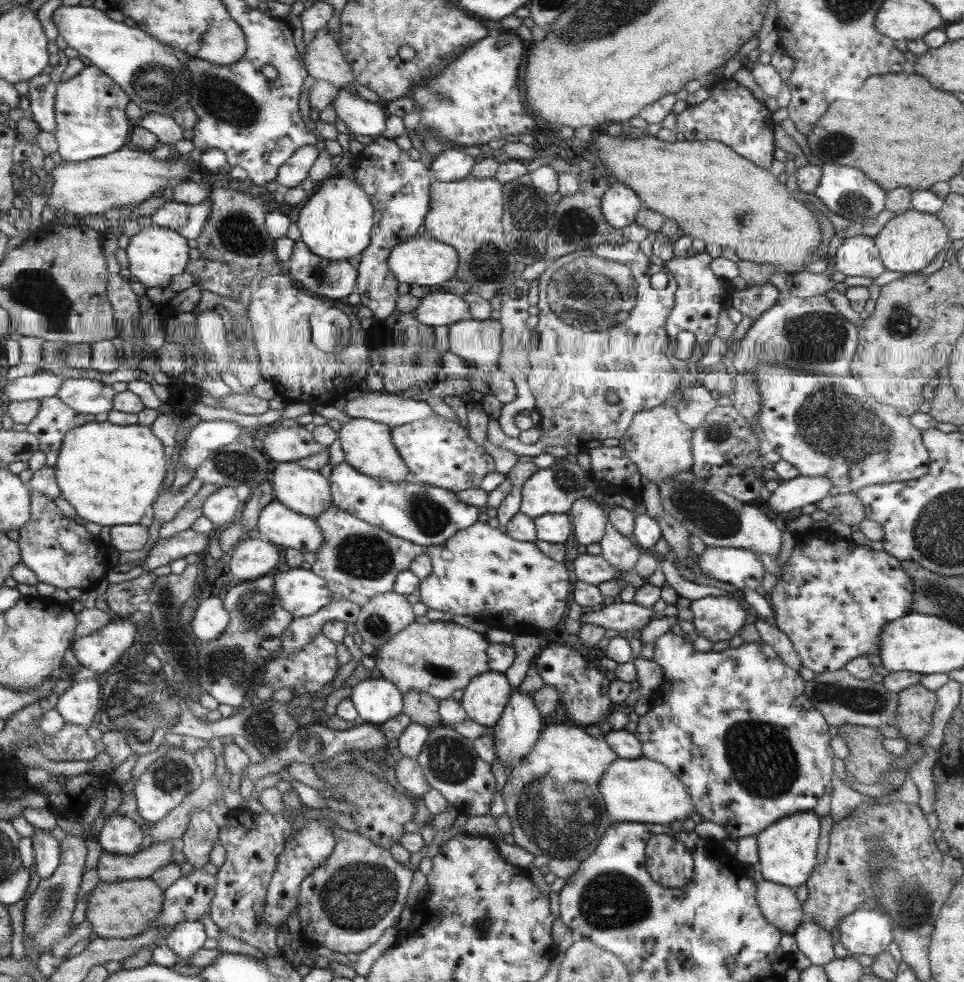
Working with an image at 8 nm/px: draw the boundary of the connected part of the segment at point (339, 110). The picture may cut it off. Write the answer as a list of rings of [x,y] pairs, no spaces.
[[[338,89],[330,104],[351,136],[377,137],[384,130],[387,114],[379,103],[363,100],[358,93]]]

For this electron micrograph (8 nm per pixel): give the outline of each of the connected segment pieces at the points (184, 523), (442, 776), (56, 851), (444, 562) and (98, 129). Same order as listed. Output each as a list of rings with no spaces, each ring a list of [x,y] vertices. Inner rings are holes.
[[[205,484],[193,495],[182,507],[179,512],[169,521],[160,525],[158,530],[158,538],[164,540],[174,534],[183,532],[190,528],[196,518],[202,515],[202,503],[213,492],[217,485]]]
[[[447,724],[433,726],[415,760],[421,766],[428,786],[438,790],[458,814],[468,817],[485,816],[489,815],[491,798],[495,794],[495,779],[490,765],[480,760],[475,753],[472,741]]]
[[[37,829],[31,837],[36,872],[41,879],[49,878],[61,864],[61,843],[49,829]]]
[[[485,522],[455,532],[443,544],[425,548],[430,558],[431,572],[419,581],[418,601],[421,604],[439,610],[451,616],[469,616],[475,622],[482,622],[488,628],[514,628],[518,624],[527,624],[536,631],[558,630],[557,622],[567,610],[569,596],[569,574],[563,563],[547,558],[537,545],[529,541],[518,541],[511,536],[501,534],[497,527],[489,528]]]
[[[90,64],[73,78],[59,81],[57,98],[57,130],[59,155],[67,163],[103,158],[118,152],[127,144],[131,124],[127,104],[131,97],[103,69]]]

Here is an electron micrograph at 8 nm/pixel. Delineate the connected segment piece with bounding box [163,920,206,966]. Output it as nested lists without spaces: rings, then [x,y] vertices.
[[[184,920],[172,926],[163,943],[179,956],[179,965],[188,965],[187,957],[203,948],[205,932],[201,921]]]

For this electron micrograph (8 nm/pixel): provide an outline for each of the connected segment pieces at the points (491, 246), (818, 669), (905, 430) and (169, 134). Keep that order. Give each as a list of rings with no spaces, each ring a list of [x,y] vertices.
[[[468,175],[466,179],[451,183],[434,181],[431,184],[430,196],[429,212],[423,226],[429,237],[451,245],[451,248],[457,252],[458,268],[455,277],[469,284],[473,290],[485,283],[499,284],[499,274],[503,274],[507,268],[513,268],[513,264],[509,264],[512,258],[503,238],[501,185],[493,178],[477,179]]]
[[[825,519],[819,520],[819,522],[815,521],[815,524],[813,522],[809,528],[805,528],[800,534],[794,534],[793,547],[781,570],[781,575],[777,577],[773,588],[766,596],[768,604],[772,609],[775,627],[790,640],[793,650],[795,650],[799,661],[801,661],[801,666],[813,671],[814,674],[843,669],[849,660],[853,660],[857,656],[866,657],[869,654],[879,656],[879,636],[882,635],[883,627],[886,627],[891,621],[907,615],[913,602],[913,596],[910,594],[912,591],[912,582],[910,582],[910,577],[902,571],[897,559],[883,551],[867,550],[862,545],[855,546],[855,544],[847,542],[847,539],[839,540],[839,537],[830,531]]]
[[[761,363],[754,368],[754,383],[758,388],[760,396],[760,407],[757,415],[757,423],[759,423],[759,430],[761,430],[760,435],[765,439],[765,442],[770,444],[771,448],[779,454],[781,460],[788,462],[797,469],[799,475],[819,475],[829,479],[832,482],[832,486],[837,486],[840,492],[853,493],[858,491],[859,488],[866,487],[870,484],[915,480],[915,478],[921,478],[921,476],[925,476],[925,474],[928,473],[930,457],[926,445],[922,443],[921,432],[910,424],[909,417],[903,416],[885,402],[873,400],[861,382],[856,378],[852,376],[837,376],[835,374],[816,375],[815,373],[808,373],[803,369],[784,367],[778,364],[771,365],[769,363]]]
[[[153,111],[143,112],[133,124],[134,127],[140,126],[145,130],[151,131],[157,141],[163,145],[174,146],[175,143],[181,140],[183,131],[171,116],[159,114]]]

